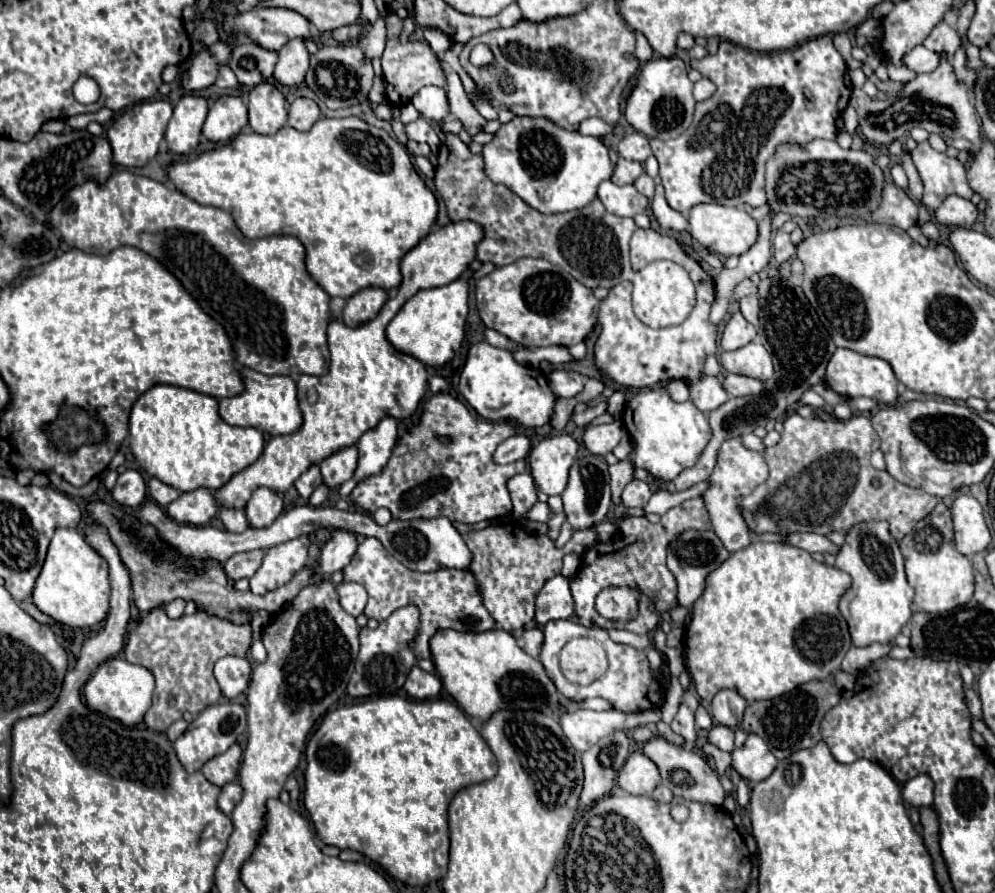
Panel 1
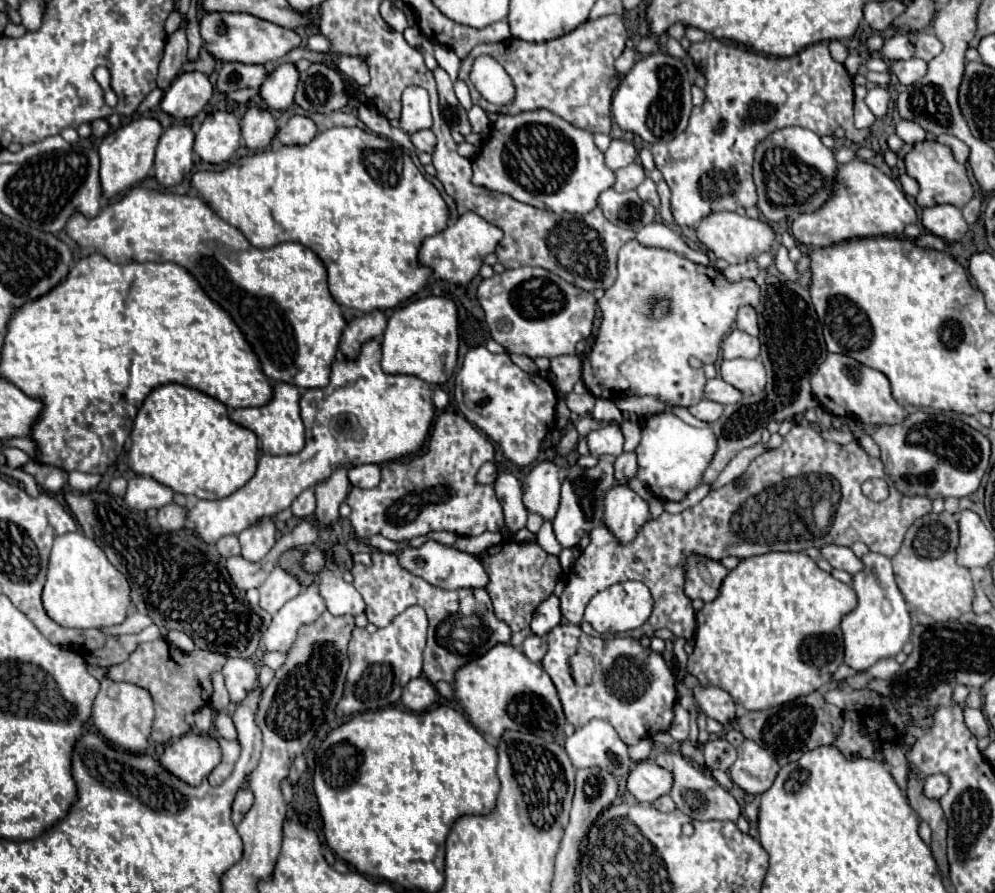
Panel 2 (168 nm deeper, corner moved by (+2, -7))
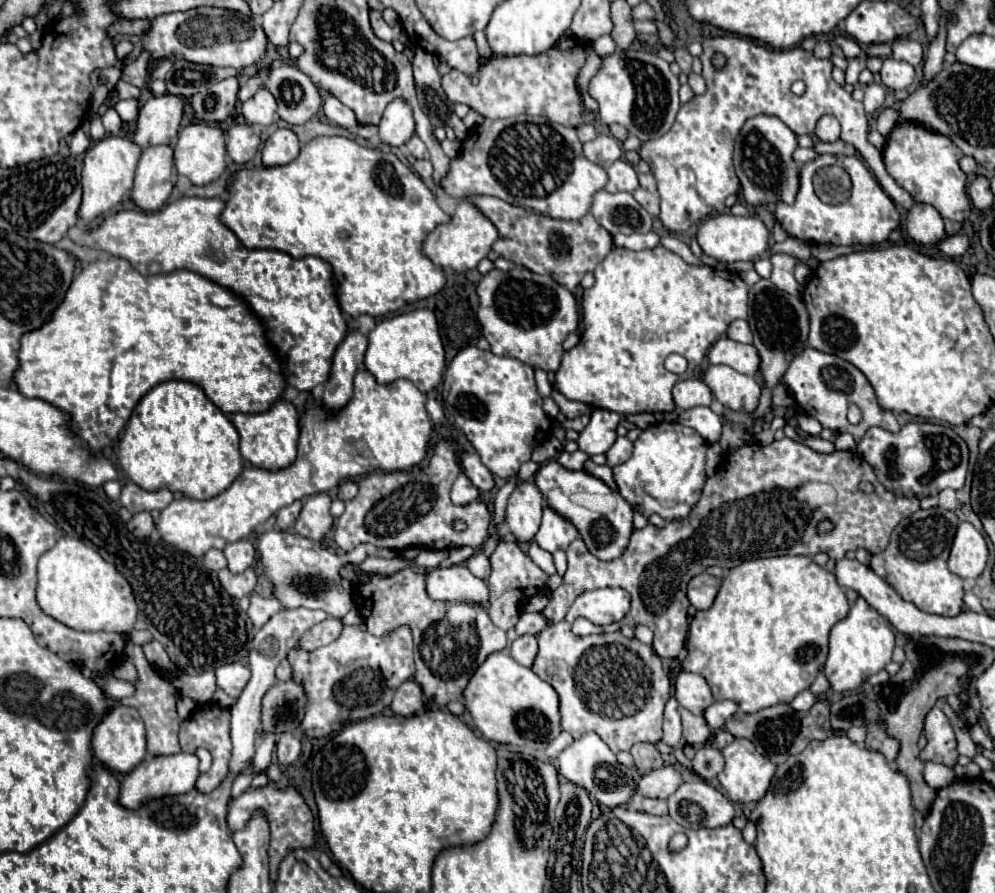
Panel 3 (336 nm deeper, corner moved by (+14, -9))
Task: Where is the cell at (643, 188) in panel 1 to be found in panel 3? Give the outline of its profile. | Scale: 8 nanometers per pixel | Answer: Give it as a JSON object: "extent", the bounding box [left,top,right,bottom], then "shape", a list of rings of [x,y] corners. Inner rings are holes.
{"extent":[632,188,660,216],"shape":[[[638,188],[632,192],[632,196],[642,204],[642,208],[646,208],[652,216],[658,216],[660,214],[660,198],[658,194],[650,194],[646,192],[644,188]]]}

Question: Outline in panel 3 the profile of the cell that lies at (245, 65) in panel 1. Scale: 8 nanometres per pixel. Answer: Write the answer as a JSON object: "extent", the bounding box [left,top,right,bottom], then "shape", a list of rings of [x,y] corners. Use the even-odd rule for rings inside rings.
{"extent":[190,78,238,124],"shape":[[[226,78],[210,86],[204,94],[194,94],[190,98],[190,106],[194,110],[196,120],[204,124],[224,122],[236,106],[236,94],[238,94],[238,78]]]}

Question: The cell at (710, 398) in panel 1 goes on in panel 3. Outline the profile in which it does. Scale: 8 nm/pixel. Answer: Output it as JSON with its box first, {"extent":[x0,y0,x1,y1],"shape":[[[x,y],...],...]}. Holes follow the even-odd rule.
{"extent":[680,408,722,442],"shape":[[[690,408],[680,412],[680,424],[694,428],[706,442],[718,442],[722,434],[722,418],[712,408]]]}

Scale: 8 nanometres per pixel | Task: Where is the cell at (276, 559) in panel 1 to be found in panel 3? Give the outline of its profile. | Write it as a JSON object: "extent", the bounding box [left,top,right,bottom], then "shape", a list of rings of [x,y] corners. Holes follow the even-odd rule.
{"extent":[248,594,280,628],"shape":[[[258,594],[250,596],[248,616],[250,616],[254,628],[262,628],[262,624],[266,624],[266,620],[270,620],[270,616],[274,616],[276,612],[280,612],[280,602],[274,596],[270,596],[270,598],[262,598]]]}

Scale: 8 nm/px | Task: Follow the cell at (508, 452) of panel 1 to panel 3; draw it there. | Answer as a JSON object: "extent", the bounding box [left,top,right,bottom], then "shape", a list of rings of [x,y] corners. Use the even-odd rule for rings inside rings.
{"extent":[452,474,478,506],"shape":[[[460,474],[452,486],[452,502],[458,504],[458,506],[466,506],[474,500],[478,500],[478,488],[464,476]]]}

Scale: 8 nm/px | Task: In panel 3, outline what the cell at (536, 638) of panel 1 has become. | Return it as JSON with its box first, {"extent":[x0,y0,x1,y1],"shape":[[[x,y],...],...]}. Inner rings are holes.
{"extent":[510,634,538,666],"shape":[[[530,634],[516,638],[510,646],[510,656],[522,666],[532,666],[536,654],[538,654],[538,644],[536,644],[536,638]]]}

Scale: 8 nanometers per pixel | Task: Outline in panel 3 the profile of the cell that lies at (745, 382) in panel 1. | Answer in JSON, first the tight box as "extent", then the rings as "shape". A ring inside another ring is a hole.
{"extent":[672,378,714,410],"shape":[[[700,378],[678,382],[672,388],[672,398],[674,398],[676,408],[682,408],[682,410],[688,410],[694,406],[710,406],[714,400],[710,388]]]}

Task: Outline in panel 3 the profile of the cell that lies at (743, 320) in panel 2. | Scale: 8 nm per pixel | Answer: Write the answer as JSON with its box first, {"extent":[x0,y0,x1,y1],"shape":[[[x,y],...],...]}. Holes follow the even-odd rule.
{"extent":[726,320,752,344],"shape":[[[734,320],[730,324],[726,336],[736,342],[742,342],[742,344],[752,344],[752,332],[750,332],[750,326],[746,320]]]}

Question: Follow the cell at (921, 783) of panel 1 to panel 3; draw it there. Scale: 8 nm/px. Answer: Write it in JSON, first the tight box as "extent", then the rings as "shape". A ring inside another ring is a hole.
{"extent":[924,762,956,788],"shape":[[[926,762],[926,770],[924,770],[924,780],[928,782],[930,788],[944,788],[948,784],[952,784],[956,780],[956,770],[938,762]]]}

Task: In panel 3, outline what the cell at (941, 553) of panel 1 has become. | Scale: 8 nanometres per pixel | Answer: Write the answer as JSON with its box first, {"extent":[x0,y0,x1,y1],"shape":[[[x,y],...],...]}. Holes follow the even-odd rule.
{"extent":[870,508,962,616],"shape":[[[930,508],[918,510],[904,518],[892,532],[886,550],[872,554],[870,568],[886,580],[906,600],[920,610],[940,616],[958,616],[962,612],[962,578],[948,570],[948,554],[952,548],[958,516],[952,510]]]}

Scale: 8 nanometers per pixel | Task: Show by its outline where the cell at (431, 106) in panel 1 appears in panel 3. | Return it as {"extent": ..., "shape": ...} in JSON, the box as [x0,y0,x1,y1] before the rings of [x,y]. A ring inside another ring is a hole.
{"extent":[378,100,414,146],"shape":[[[394,100],[382,114],[378,124],[380,140],[388,146],[404,146],[406,140],[414,134],[414,118],[412,110],[404,100]]]}

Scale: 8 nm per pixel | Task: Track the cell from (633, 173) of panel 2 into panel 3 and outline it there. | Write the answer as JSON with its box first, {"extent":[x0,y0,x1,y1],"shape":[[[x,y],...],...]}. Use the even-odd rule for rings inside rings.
{"extent":[606,160,640,192],"shape":[[[616,160],[610,168],[608,168],[608,184],[606,190],[608,192],[634,192],[640,184],[638,184],[638,174],[632,168],[630,162],[626,160]]]}

